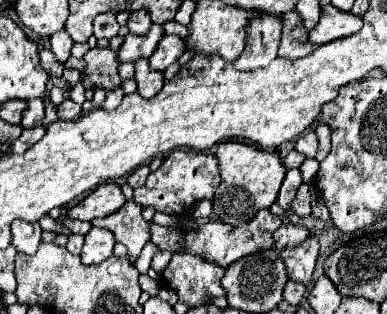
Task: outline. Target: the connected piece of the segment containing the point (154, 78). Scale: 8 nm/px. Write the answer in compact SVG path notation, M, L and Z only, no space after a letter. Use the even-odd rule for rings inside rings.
M143 58L143 60L137 60L137 66L135 66L135 80L137 80L137 92L143 96L143 98L153 98L165 84L165 78L163 78L163 72L155 72L151 70L149 66L149 60Z

